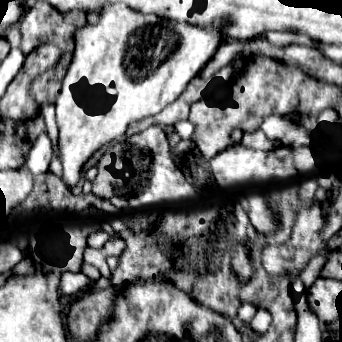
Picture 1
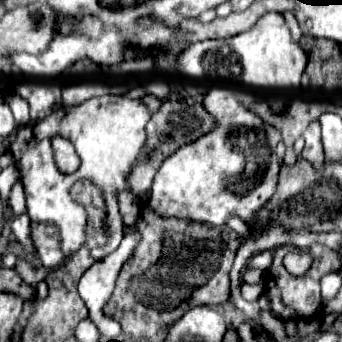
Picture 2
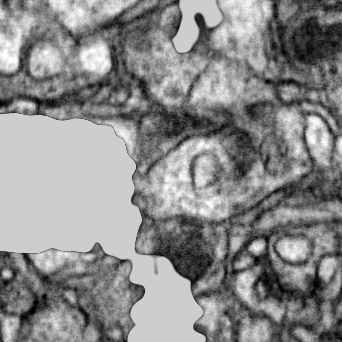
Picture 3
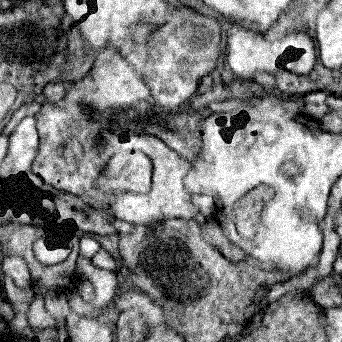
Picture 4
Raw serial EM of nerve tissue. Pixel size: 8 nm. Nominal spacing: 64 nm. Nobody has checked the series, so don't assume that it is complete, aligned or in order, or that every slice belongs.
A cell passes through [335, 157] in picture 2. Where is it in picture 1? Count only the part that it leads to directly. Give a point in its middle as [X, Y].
[40, 161]

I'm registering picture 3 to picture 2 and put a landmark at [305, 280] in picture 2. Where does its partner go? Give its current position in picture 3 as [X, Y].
[300, 263]

